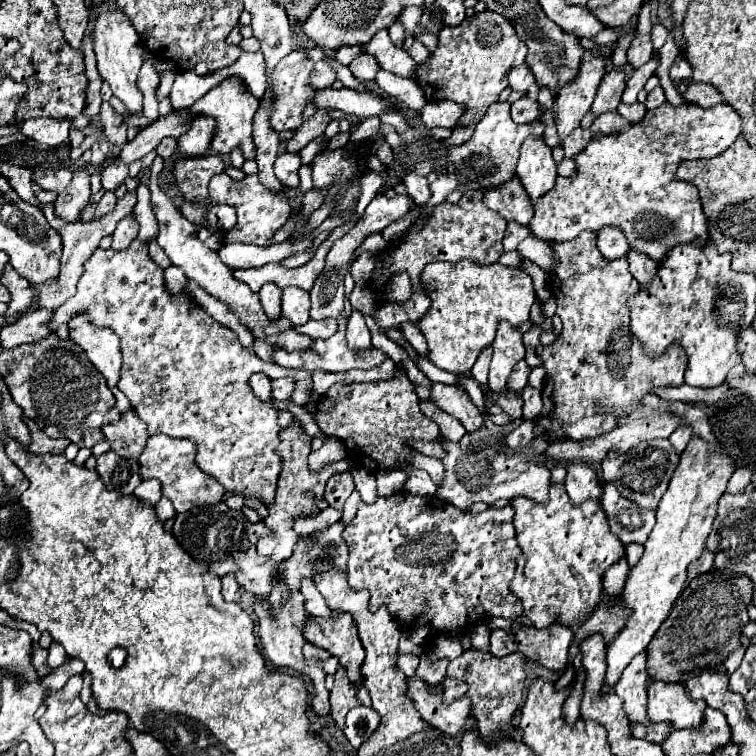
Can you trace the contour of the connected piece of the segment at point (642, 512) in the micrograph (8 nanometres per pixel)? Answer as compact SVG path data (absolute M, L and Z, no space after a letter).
M605 484L603 488L601 506L607 514L607 520L611 522L611 532L617 534L623 544L645 544L655 524L655 510L641 508L635 502L623 498L611 484Z

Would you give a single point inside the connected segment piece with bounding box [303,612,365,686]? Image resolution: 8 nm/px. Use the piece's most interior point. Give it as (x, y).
(337, 633)

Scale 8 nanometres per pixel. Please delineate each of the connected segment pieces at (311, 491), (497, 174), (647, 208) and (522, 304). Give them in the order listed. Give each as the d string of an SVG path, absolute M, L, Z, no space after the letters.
M293 418L293 422L289 424L287 432L281 430L279 456L283 458L283 472L281 472L281 476L279 476L275 500L273 500L273 504L267 506L269 514L267 514L267 518L263 518L263 524L271 530L271 536L261 538L261 540L257 542L257 552L259 552L261 556L271 558L271 560L277 562L277 564L289 560L291 554L293 554L293 548L295 548L293 544L297 542L297 534L293 532L293 520L295 520L295 516L297 516L297 514L307 514L307 518L313 518L313 516L319 512L317 502L315 502L315 498L319 498L319 490L325 490L325 484L327 484L327 480L329 480L333 474L351 470L349 462L343 460L343 462L335 462L335 464L331 464L331 466L325 466L321 472L311 472L308 466L311 441L312 437L303 430L303 426L301 426L297 418Z
M497 102L491 104L487 114L483 116L483 120L475 126L475 132L471 136L469 142L465 142L463 146L451 146L445 148L441 142L441 152L443 156L455 164L455 168L459 172L463 172L463 176L477 180L481 188L493 188L493 186L501 186L503 182L511 180L517 160L519 160L519 148L523 144L525 138L529 136L541 136L545 132L545 126L541 120L529 122L529 124L515 124L511 120L511 102Z
M665 102L655 110L647 110L645 118L633 124L627 132L601 136L591 140L583 154L575 156L577 172L569 178L557 178L555 186L547 194L533 202L535 214L529 222L531 232L541 238L541 230L545 230L545 240L573 240L575 234L583 230L597 232L603 226L619 226L629 240L629 246L651 256L655 262L663 262L667 252L677 244L689 242L707 242L707 220L701 210L701 200L695 184L681 182L675 178L675 172L683 160L699 160L699 158L713 158L725 152L739 136L739 114L727 104L717 104L713 108L701 108L697 104L679 104L671 106Z
M459 260L455 264L435 262L425 266L421 284L431 298L431 306L417 322L417 328L427 340L429 360L437 368L455 374L471 372L481 350L491 346L499 320L519 326L529 318L529 310L535 302L531 276L521 268L509 268L503 264L481 266L475 260Z

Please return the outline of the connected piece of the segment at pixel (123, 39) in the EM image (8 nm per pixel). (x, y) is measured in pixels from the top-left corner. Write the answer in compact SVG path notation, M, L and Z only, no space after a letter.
M101 2L99 10L97 10L95 28L93 28L93 50L97 56L97 70L99 70L101 78L111 86L113 94L123 100L123 104L127 106L127 112L131 116L143 116L143 112L141 112L143 96L139 94L139 88L137 88L137 74L143 64L143 60L141 60L143 44L131 24L131 20L127 18L127 14L123 14L119 10L117 4L107 6L105 2Z

